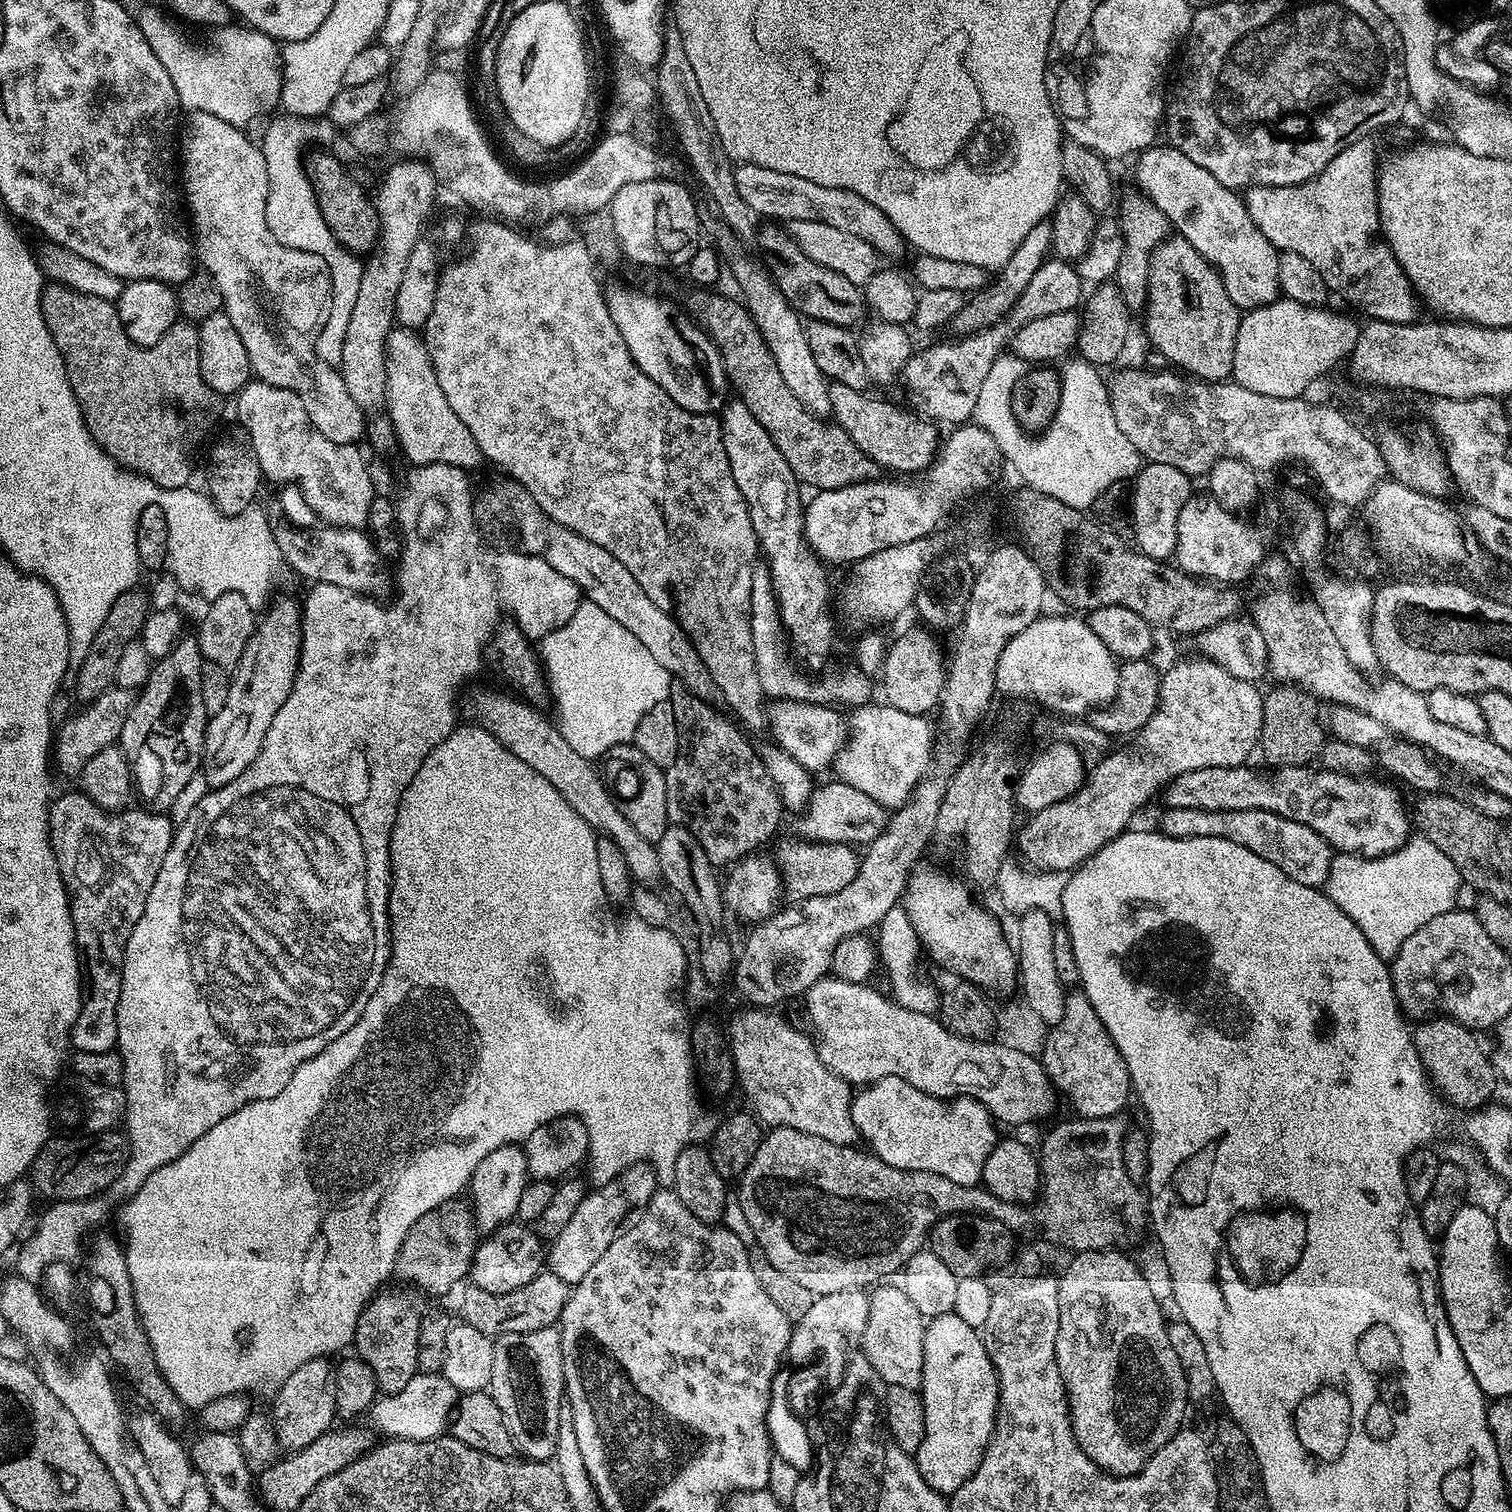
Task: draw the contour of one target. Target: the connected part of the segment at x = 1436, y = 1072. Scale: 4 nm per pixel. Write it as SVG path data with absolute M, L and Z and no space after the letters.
M1424 1018L1417 1024L1420 1025L1411 1029L1412 1041L1439 1095L1451 1107L1464 1108L1466 1112L1485 1107L1493 1099L1498 1073L1489 1053L1484 1053L1476 1041L1477 1033L1451 1018Z

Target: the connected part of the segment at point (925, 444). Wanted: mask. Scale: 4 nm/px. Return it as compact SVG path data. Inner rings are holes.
M829 383L831 419L840 425L860 450L865 452L881 469L893 468L893 473L912 472L919 474L929 468L935 460L941 433L936 433L937 425L927 419L911 416L902 408L888 400L879 400L876 396L864 396L861 389L851 388L845 384Z

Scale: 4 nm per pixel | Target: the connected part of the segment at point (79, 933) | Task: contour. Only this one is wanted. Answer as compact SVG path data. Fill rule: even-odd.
M75 791L51 801L48 833L72 907L76 951L82 954L82 984L86 989L80 1013L72 1027L70 1044L76 1052L102 1054L116 1047L118 998L122 994L126 942L130 942L130 934L134 926L138 926L138 918L142 918L146 898L150 898L150 890L154 890L154 878L158 878L158 870L162 870L162 862L172 845L174 824L165 813L145 810L143 807L132 806L123 812L107 812L84 795L83 791Z

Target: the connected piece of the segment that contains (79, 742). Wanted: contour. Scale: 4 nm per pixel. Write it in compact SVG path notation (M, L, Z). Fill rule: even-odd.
M113 686L100 695L97 700L87 701L80 713L69 715L59 725L54 736L54 764L72 778L79 777L80 771L98 754L98 750L113 747L122 734L122 726L126 726L126 718L132 709L134 692L131 688Z

